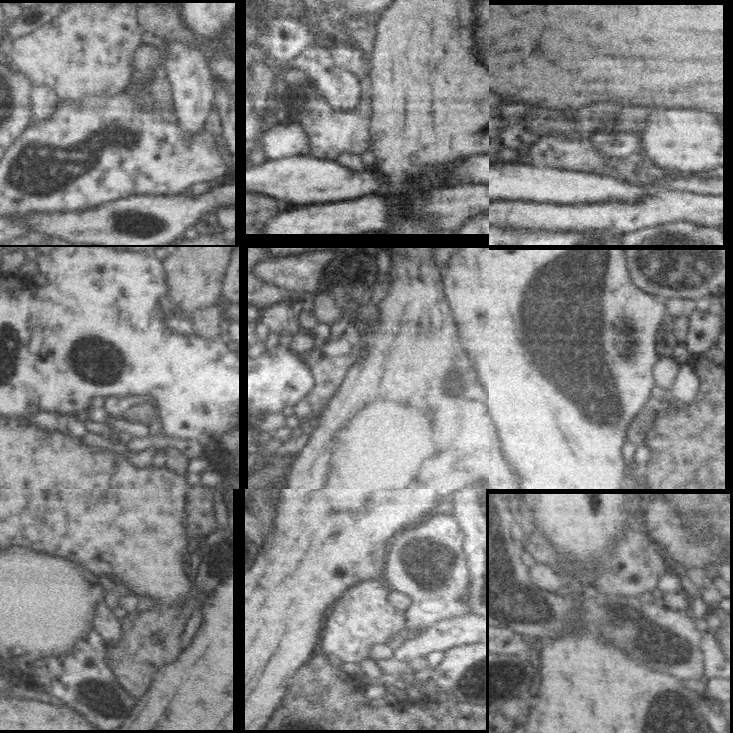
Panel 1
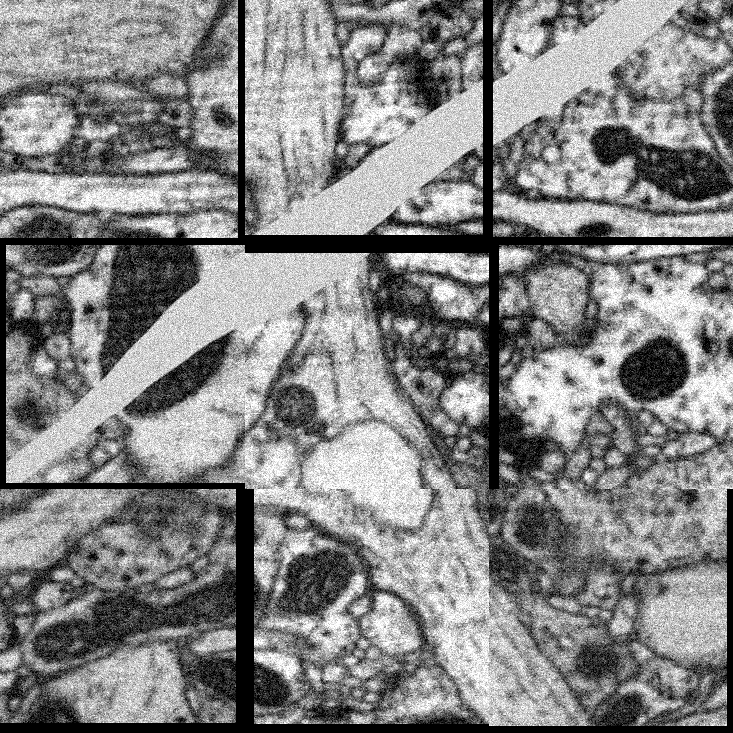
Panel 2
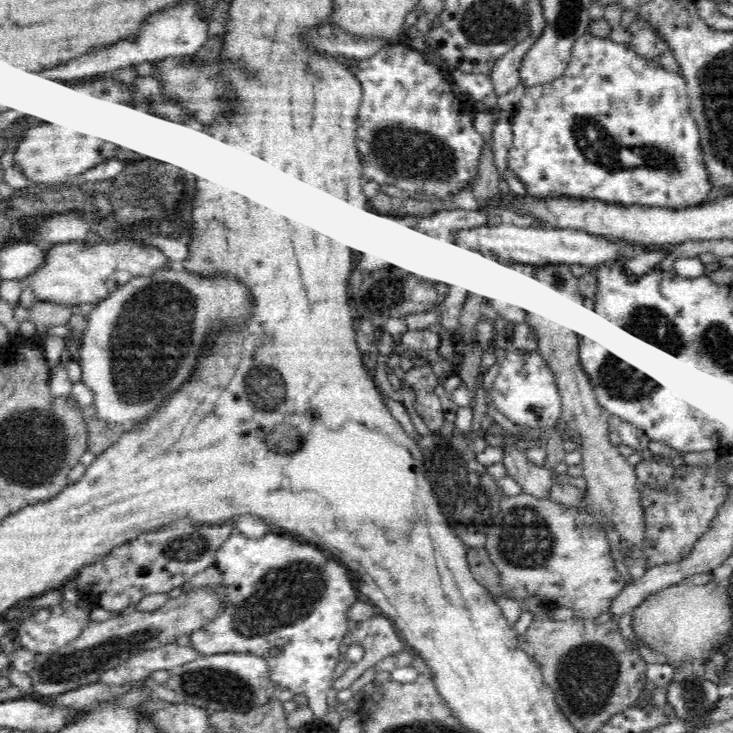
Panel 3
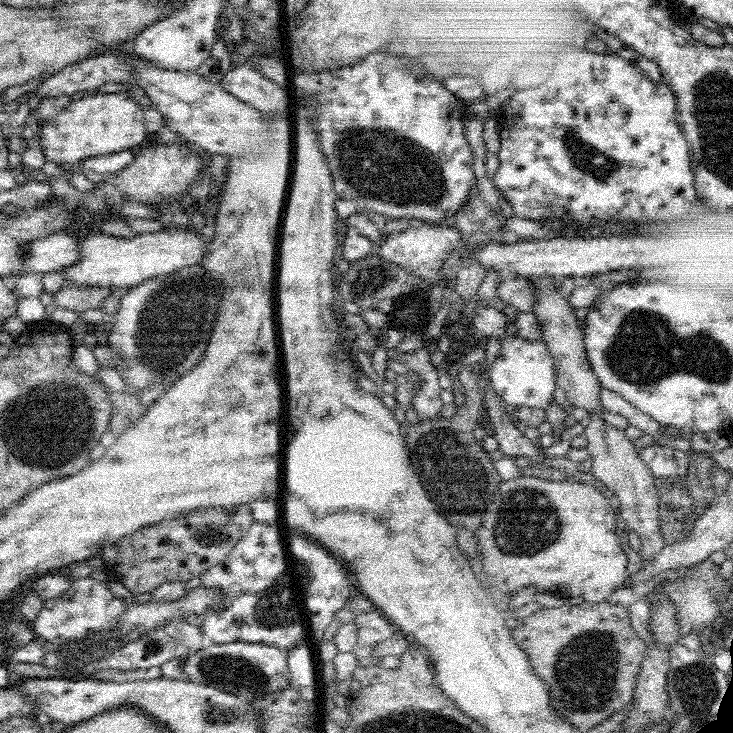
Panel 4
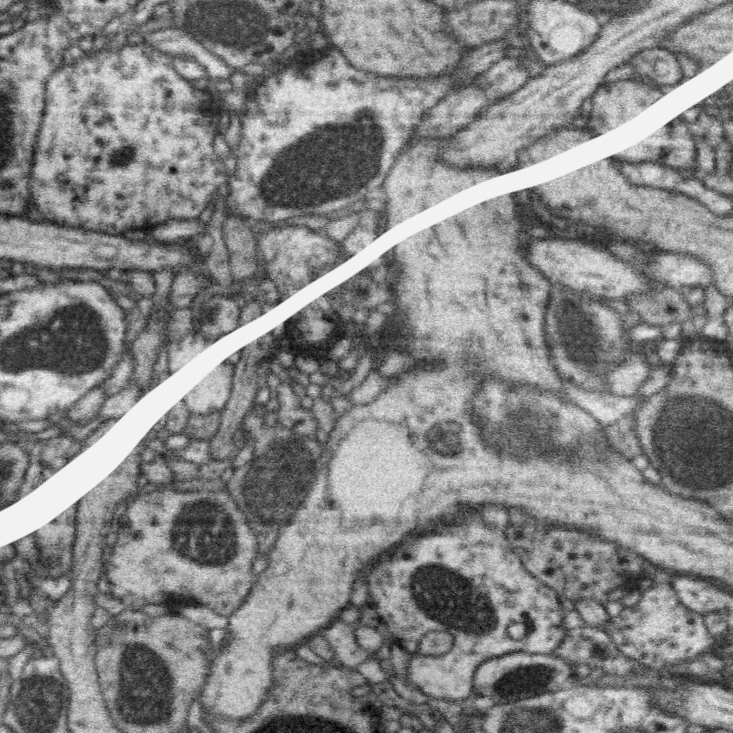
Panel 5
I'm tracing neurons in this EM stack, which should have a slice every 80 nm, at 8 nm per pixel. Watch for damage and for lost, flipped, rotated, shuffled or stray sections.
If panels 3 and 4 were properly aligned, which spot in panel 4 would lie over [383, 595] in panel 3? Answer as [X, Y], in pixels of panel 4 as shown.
[371, 586]

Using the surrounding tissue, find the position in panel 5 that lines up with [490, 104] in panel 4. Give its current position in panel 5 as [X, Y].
[226, 97]

